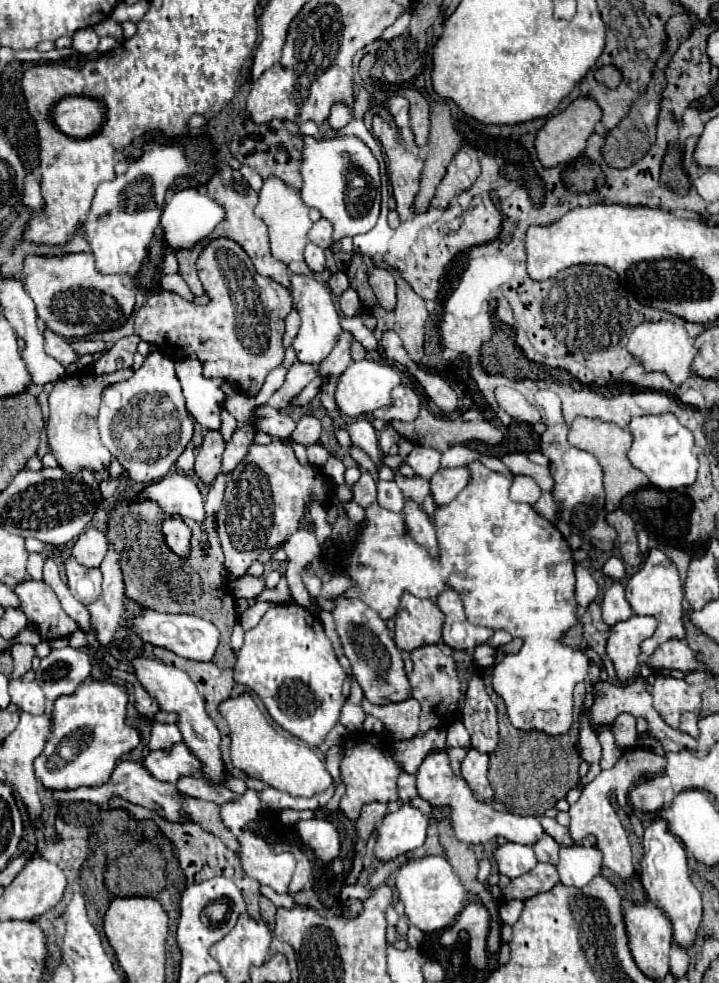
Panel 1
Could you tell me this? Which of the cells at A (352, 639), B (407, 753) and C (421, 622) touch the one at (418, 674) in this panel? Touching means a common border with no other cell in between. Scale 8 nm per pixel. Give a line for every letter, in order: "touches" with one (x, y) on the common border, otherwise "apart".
A: touches (410, 684)
B: touches (431, 728)
C: touches (422, 645)

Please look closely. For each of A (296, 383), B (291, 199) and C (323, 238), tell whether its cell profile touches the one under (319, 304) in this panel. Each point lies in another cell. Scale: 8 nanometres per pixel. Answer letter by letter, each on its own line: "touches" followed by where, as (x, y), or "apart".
A: touches (307, 362)
B: touches (301, 274)
C: apart

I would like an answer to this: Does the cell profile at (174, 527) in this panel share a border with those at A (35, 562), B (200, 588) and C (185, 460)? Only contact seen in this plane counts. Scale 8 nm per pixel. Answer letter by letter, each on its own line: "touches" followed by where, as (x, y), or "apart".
A: apart
B: touches (167, 542)
C: apart

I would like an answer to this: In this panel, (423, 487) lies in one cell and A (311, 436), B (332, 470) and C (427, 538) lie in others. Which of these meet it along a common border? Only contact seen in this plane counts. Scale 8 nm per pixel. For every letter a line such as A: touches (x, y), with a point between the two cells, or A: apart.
A: apart
B: apart
C: touches (414, 501)

